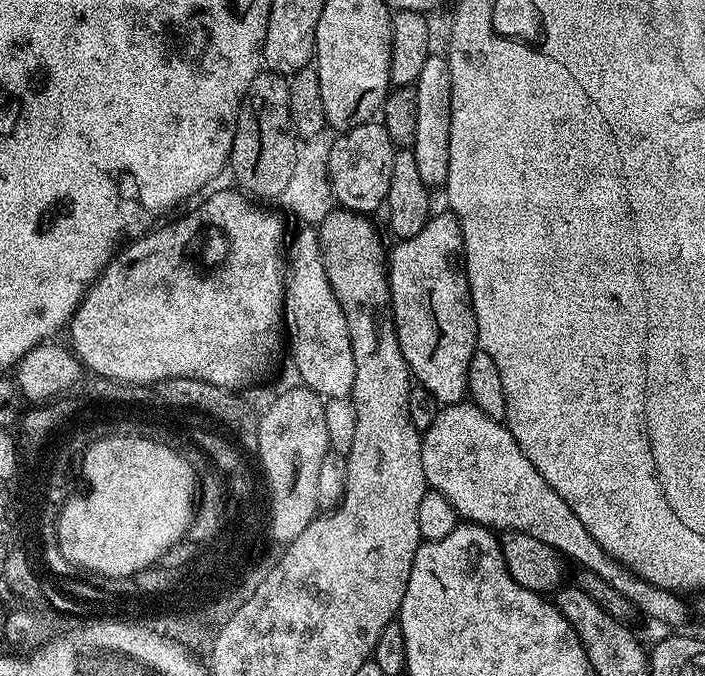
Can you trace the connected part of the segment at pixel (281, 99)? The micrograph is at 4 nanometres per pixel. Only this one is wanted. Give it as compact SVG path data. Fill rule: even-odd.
M261 70L256 73L254 82L250 82L250 90L246 90L242 98L236 119L230 157L230 172L232 168L237 184L235 187L253 201L279 201L286 190L286 182L290 182L297 147L292 120L288 117L288 80L274 72Z

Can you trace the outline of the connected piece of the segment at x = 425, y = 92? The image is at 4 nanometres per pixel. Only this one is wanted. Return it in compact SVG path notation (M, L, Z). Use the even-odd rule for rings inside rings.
M429 54L414 85L418 98L418 130L410 151L418 162L418 175L429 189L447 185L450 170L450 70L443 55Z

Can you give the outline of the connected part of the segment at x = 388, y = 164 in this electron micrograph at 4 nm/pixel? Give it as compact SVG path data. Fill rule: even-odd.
M369 122L341 131L328 149L328 181L332 187L332 199L341 209L357 214L372 214L385 207L390 190L390 170L394 170L394 158L397 149L392 143L390 134L386 134L383 123Z

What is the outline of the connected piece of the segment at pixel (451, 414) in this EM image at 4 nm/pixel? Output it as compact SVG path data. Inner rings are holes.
M461 402L441 407L437 411L434 422L420 437L420 453L422 454L422 470L428 479L428 486L431 491L442 494L450 506L454 506L457 517L465 521L480 524L483 528L499 530L500 532L525 532L530 534L530 538L538 538L538 542L546 542L555 552L559 552L561 557L573 560L573 565L594 570L602 582L606 582L622 598L626 598L632 603L633 609L637 613L641 612L644 616L649 616L652 620L658 620L662 624L678 624L686 618L686 608L677 593L666 591L664 588L654 586L646 582L640 576L633 574L626 566L622 566L578 522L578 514L558 498L558 494L534 470L534 466L522 454L518 442L508 433L507 427L503 423L491 420L482 410L478 410L476 405L471 402Z

